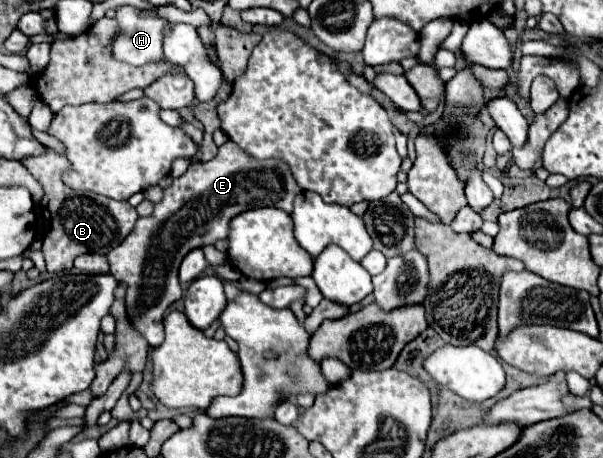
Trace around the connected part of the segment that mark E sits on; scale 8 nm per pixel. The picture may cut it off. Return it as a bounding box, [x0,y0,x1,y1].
[108,141,300,347]

